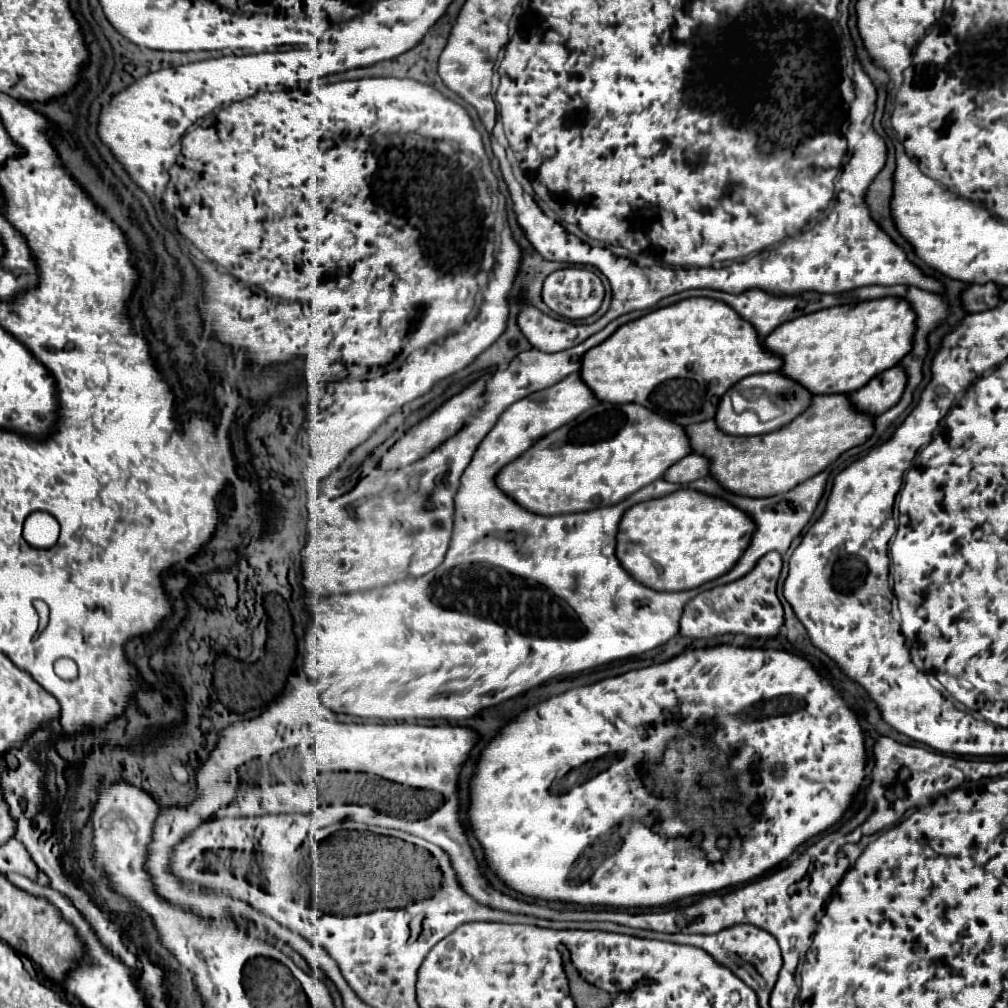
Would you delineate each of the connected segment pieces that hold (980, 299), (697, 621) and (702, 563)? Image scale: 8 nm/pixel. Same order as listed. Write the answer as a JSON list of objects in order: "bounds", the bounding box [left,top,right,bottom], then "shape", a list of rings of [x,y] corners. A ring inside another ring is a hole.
[{"bounds":[962,283,998,313],"shape":[[[994,283],[986,285],[968,285],[962,291],[962,307],[968,313],[980,313],[998,305],[998,287]]]},{"bounds":[680,553,784,639],"shape":[[[766,553],[756,567],[738,581],[714,587],[694,597],[680,619],[680,633],[692,639],[710,639],[724,633],[744,633],[748,637],[772,637],[784,625],[784,611],[776,597],[776,583],[782,571],[782,555]]]},{"bounds":[616,489,754,591],"shape":[[[678,489],[660,499],[642,501],[622,515],[616,557],[636,581],[650,589],[688,591],[728,573],[748,547],[754,529],[752,519],[724,499]]]}]

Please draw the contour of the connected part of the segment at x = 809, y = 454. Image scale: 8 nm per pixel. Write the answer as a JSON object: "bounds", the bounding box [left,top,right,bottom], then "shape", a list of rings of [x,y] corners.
{"bounds":[684,395,874,497],"shape":[[[820,395],[814,397],[804,415],[796,417],[782,429],[756,437],[734,437],[722,433],[714,421],[702,421],[684,427],[692,453],[704,455],[710,461],[710,475],[730,493],[748,497],[768,497],[786,493],[808,477],[828,467],[840,453],[864,443],[872,431],[874,417],[856,413],[848,395]]]}

